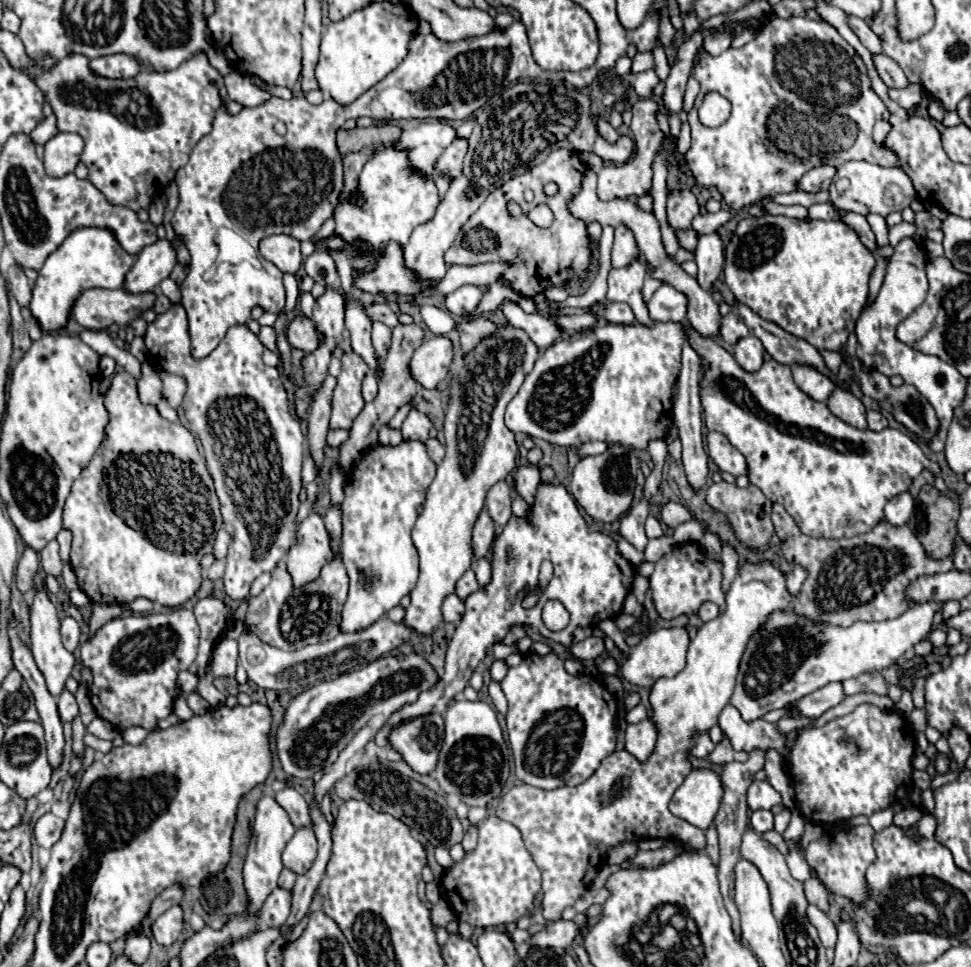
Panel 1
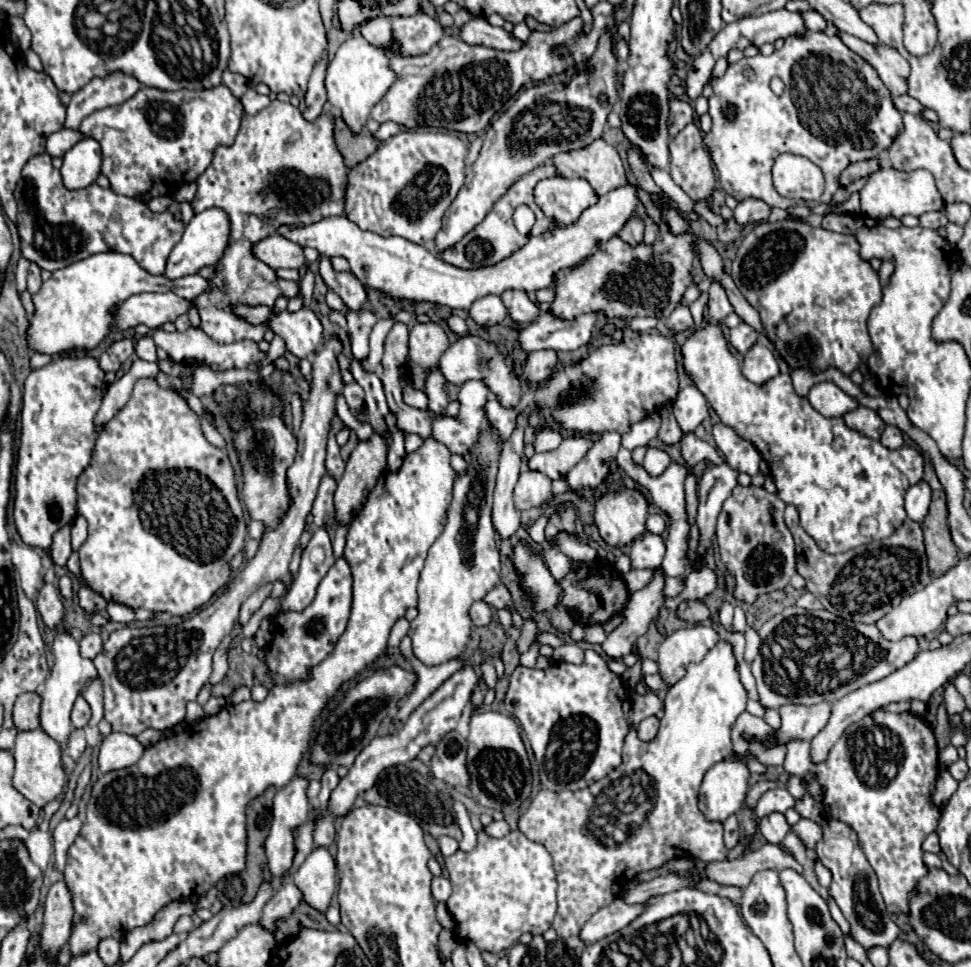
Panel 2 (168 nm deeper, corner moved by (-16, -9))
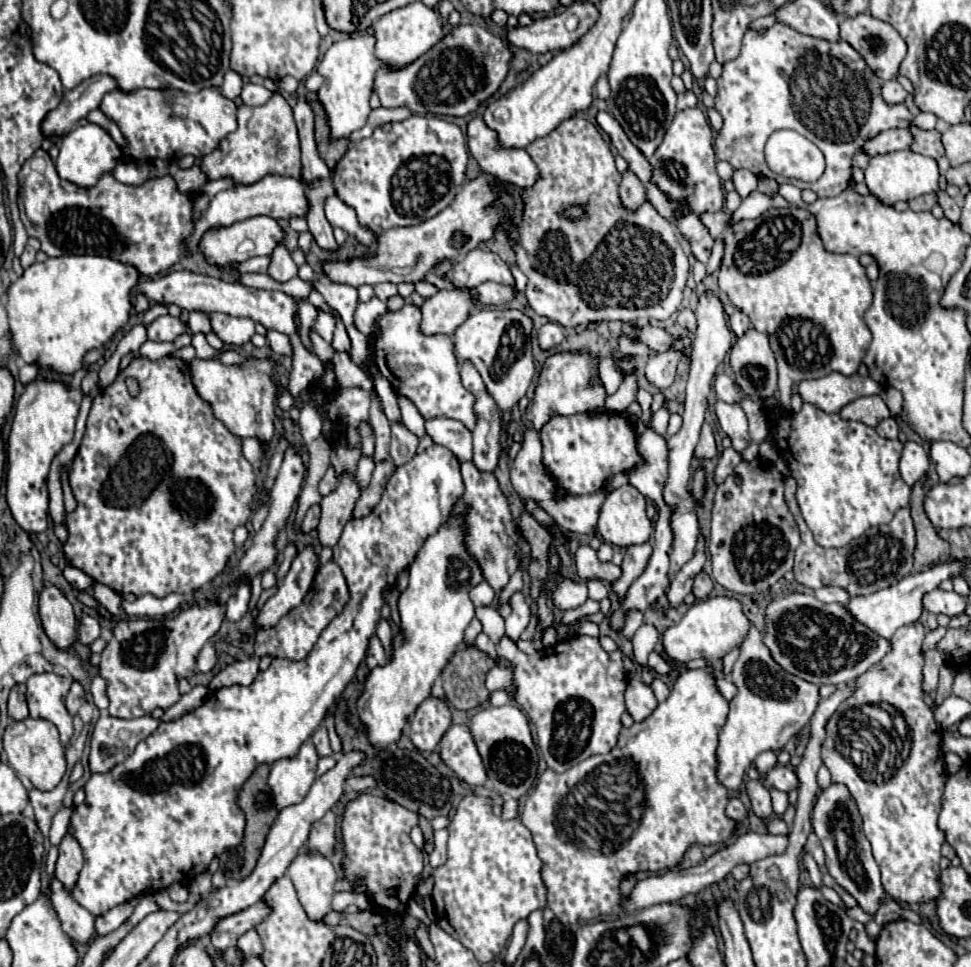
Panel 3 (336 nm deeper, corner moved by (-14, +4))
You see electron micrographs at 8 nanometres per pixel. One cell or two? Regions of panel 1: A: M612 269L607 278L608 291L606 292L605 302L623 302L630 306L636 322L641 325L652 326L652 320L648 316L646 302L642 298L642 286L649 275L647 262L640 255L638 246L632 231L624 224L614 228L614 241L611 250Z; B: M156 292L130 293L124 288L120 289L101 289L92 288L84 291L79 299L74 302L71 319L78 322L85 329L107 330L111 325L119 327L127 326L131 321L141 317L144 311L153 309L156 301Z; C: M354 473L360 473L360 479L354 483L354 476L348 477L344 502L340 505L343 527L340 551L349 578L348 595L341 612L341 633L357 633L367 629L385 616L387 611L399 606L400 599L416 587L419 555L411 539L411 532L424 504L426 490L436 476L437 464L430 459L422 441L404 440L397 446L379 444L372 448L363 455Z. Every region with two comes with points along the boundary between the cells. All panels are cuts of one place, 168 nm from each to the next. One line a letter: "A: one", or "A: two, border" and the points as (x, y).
A: two, border (639, 255), (624, 266), (612, 268)
B: one
C: one

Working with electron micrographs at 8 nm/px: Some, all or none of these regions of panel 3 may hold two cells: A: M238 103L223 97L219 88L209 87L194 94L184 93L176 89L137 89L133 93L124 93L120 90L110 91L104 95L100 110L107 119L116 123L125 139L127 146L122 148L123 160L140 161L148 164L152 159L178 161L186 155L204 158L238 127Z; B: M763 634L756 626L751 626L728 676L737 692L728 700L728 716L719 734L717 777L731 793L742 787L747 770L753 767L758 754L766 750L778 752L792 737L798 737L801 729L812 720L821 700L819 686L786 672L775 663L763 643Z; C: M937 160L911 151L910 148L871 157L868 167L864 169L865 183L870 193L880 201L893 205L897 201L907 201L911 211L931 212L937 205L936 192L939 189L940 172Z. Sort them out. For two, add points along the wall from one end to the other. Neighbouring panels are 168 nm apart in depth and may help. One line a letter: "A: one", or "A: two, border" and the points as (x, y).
A: one
B: one
C: two, border (935, 194), (924, 193), (907, 201)

